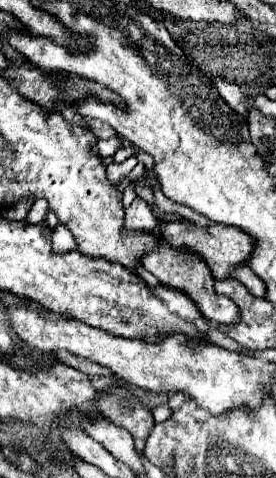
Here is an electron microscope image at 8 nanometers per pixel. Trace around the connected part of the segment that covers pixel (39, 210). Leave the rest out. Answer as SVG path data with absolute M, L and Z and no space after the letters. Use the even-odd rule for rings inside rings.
M37 199L37 201L33 203L33 207L31 207L31 211L29 211L29 215L27 215L25 221L27 221L27 223L39 223L41 219L45 219L47 211L49 211L47 201L45 201L45 199Z

